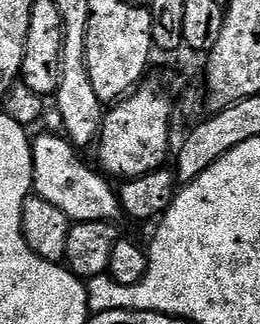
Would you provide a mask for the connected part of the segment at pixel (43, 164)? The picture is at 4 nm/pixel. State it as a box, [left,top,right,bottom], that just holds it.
[31,130,123,224]

